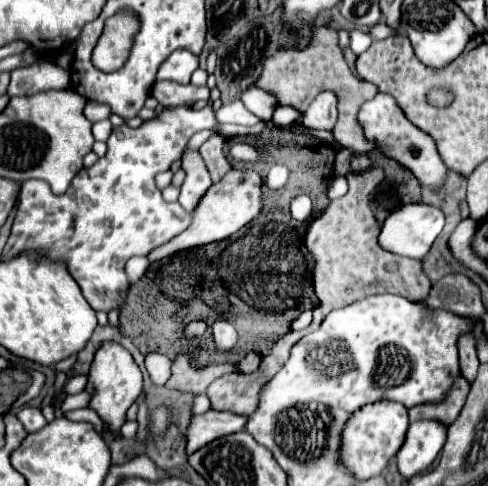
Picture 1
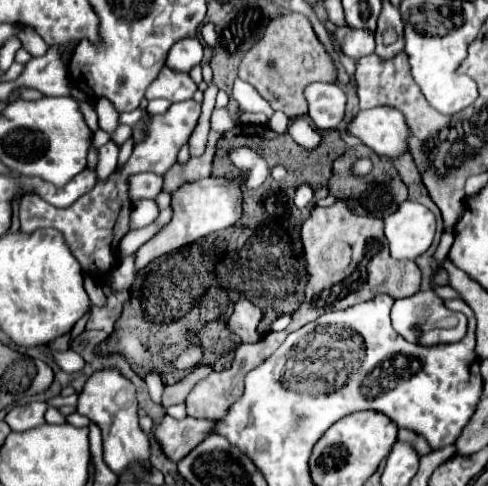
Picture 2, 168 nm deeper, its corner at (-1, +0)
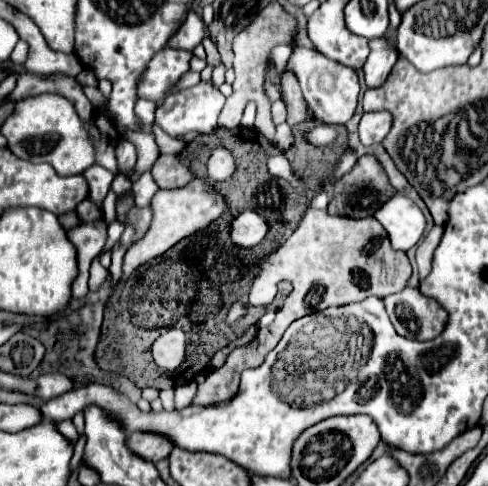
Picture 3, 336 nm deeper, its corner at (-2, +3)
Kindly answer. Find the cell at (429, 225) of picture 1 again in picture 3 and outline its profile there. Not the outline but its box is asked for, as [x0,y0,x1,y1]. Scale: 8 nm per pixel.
[373,195,425,251]

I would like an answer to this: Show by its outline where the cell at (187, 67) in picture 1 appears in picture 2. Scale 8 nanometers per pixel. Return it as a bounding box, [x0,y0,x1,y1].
[166,38,202,72]

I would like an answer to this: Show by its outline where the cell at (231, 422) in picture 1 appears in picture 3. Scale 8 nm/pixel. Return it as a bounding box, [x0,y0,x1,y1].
[127,433,173,463]

